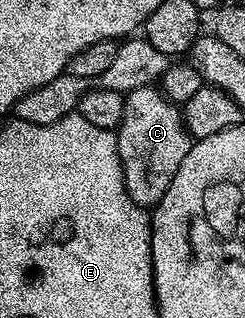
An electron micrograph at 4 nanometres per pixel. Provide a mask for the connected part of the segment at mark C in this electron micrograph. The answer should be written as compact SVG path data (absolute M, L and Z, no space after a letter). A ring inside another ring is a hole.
M156 85L130 90L125 95L123 120L115 133L119 160L125 173L125 187L131 200L142 208L156 206L159 200L163 200L163 192L167 192L175 172L179 172L179 164L183 164L183 156L187 156L191 145L191 139L185 127L185 119L181 116L181 106L167 101Z

